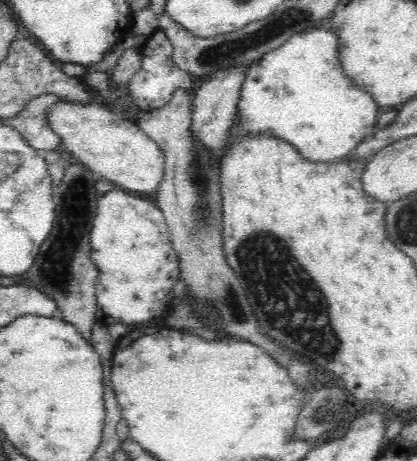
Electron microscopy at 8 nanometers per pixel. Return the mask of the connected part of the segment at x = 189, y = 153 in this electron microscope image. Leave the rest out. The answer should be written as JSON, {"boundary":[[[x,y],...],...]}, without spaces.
{"boundary":[[[177,89],[171,100],[161,108],[152,111],[141,112],[136,118],[135,123],[141,127],[154,141],[161,147],[165,155],[165,176],[156,190],[156,205],[166,218],[169,229],[170,239],[173,249],[177,253],[179,263],[179,280],[185,285],[185,298],[183,300],[193,300],[189,304],[195,306],[209,306],[213,308],[213,314],[219,316],[221,328],[226,332],[236,335],[245,341],[249,340],[251,344],[263,348],[267,354],[273,356],[279,364],[285,369],[289,369],[289,354],[279,348],[279,344],[269,338],[269,334],[262,331],[259,319],[255,314],[251,303],[247,302],[247,293],[240,283],[236,272],[227,262],[226,254],[223,248],[223,211],[222,211],[222,192],[220,191],[220,169],[217,168],[217,158],[211,149],[199,143],[198,138],[192,131],[192,100],[193,96],[187,93],[185,89]]]}

